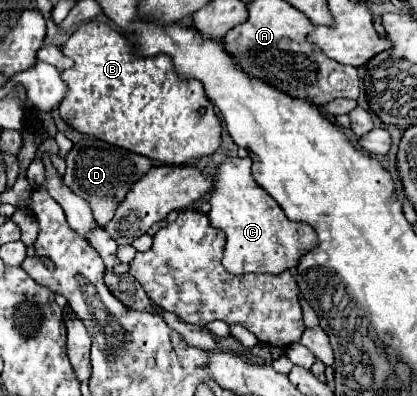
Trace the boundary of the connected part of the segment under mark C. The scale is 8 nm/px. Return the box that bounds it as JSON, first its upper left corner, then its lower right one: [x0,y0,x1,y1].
[209,156,315,274]

